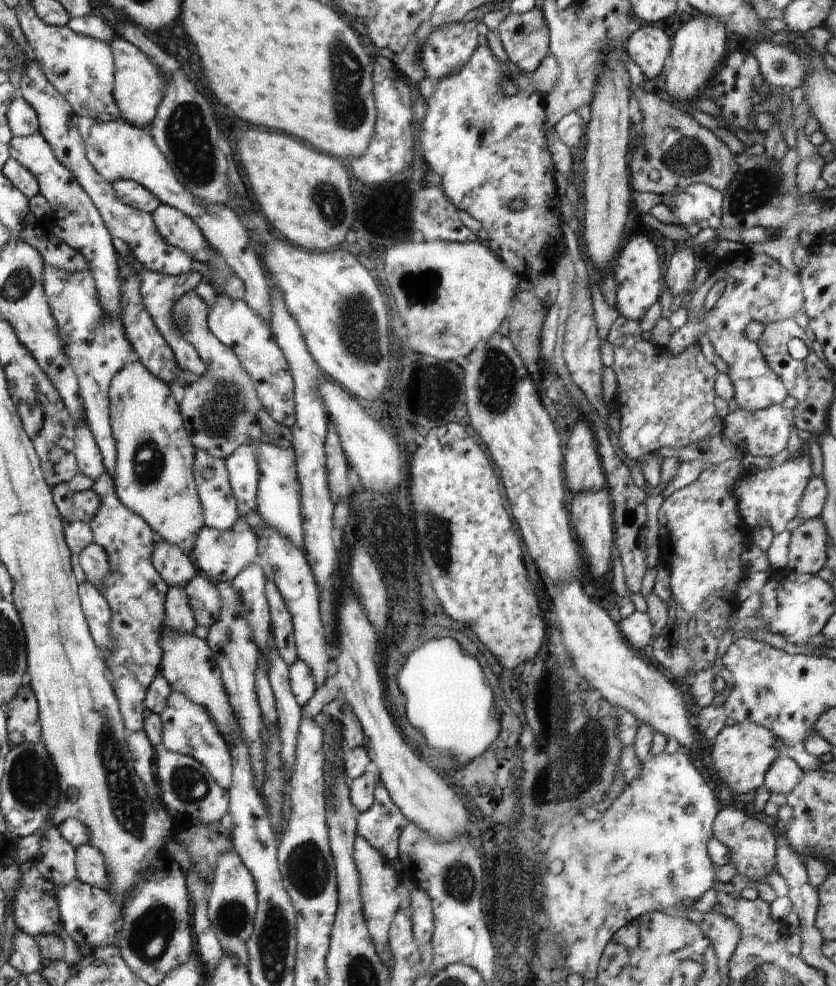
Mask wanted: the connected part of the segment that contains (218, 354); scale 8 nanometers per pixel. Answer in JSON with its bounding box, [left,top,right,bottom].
[170,291,263,460]

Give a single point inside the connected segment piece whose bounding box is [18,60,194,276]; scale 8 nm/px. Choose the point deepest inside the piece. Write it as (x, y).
(58, 123)

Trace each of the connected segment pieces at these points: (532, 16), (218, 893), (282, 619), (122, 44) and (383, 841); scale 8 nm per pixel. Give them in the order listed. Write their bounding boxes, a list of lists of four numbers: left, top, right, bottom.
[[497,7,549,73],[207,851,257,965],[265,580,298,665],[109,36,167,129],[357,778,409,861]]

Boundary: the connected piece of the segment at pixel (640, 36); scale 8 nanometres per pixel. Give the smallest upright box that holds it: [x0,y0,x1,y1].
[626,25,671,79]

